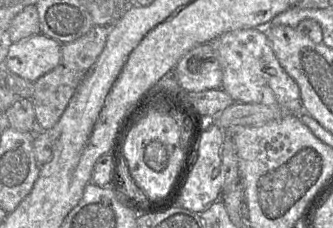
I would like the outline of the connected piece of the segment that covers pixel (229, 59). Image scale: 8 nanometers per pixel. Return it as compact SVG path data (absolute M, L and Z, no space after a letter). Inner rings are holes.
M246 28L229 31L207 43L212 43L217 52L223 73L221 88L234 102L279 105L299 119L308 113L303 107L297 83L280 65L263 29Z

